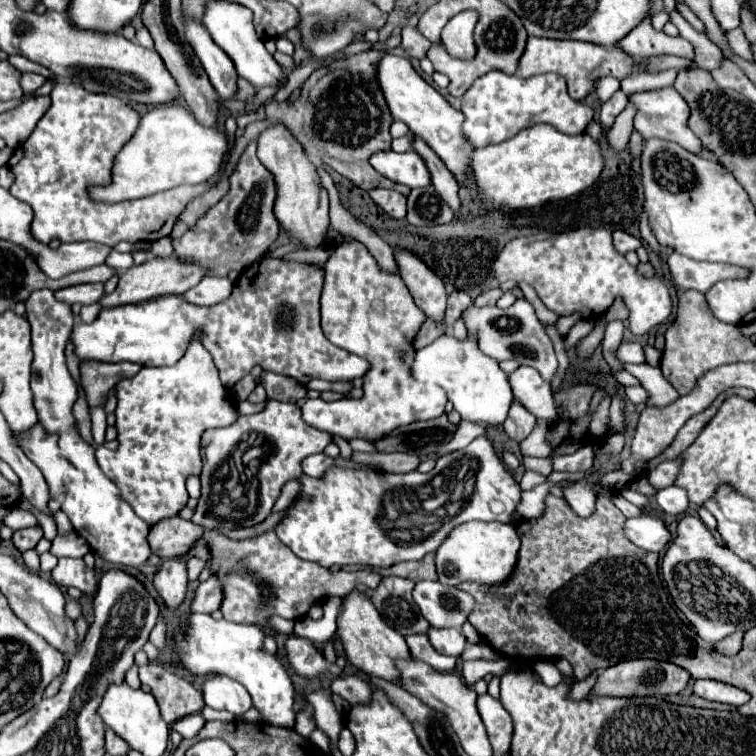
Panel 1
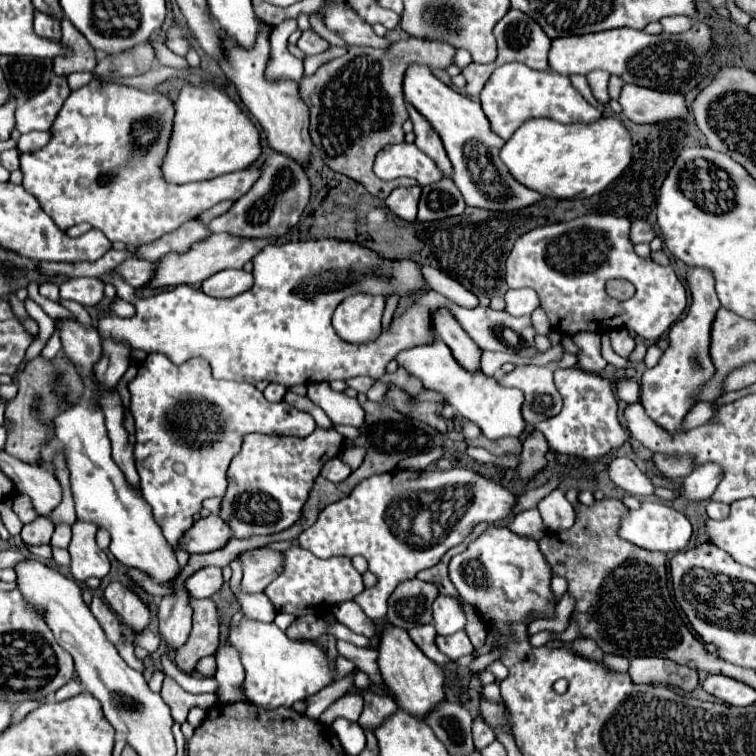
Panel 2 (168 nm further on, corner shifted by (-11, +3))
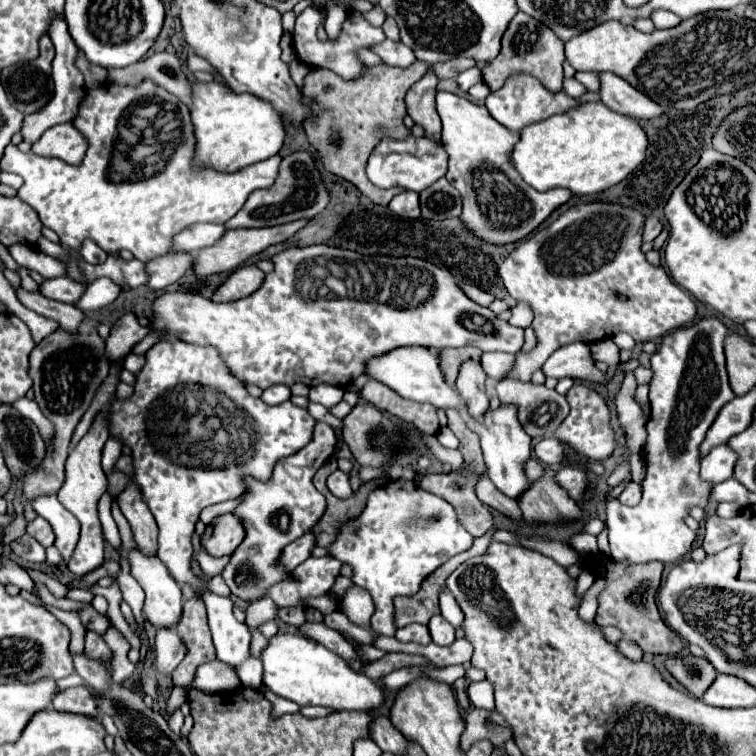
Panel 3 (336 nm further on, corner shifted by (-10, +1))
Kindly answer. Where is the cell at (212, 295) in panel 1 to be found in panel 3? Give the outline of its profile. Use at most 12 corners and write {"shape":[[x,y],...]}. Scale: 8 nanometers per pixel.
{"shape":[[256,266],[234,270],[216,290],[214,302],[240,300],[262,286]]}

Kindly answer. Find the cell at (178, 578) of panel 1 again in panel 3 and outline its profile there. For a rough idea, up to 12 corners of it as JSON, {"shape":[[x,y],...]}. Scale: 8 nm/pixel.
{"shape":[[158,628],[158,672],[170,676],[184,660],[186,644],[176,628]]}

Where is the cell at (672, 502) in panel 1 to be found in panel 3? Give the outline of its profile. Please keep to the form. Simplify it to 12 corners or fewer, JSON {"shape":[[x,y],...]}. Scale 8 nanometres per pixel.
{"shape":[[726,444],[702,458],[700,478],[732,478],[736,456]]}

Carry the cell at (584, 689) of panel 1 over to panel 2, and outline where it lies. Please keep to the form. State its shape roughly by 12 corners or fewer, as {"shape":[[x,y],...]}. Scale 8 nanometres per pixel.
{"shape":[[607,654],[603,662],[611,670],[625,672],[629,660],[625,656]]}

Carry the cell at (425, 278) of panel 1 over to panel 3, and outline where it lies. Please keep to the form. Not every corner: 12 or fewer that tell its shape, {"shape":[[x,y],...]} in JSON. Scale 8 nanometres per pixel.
{"shape":[[476,360],[460,364],[456,388],[472,416],[486,412],[486,374]]}

